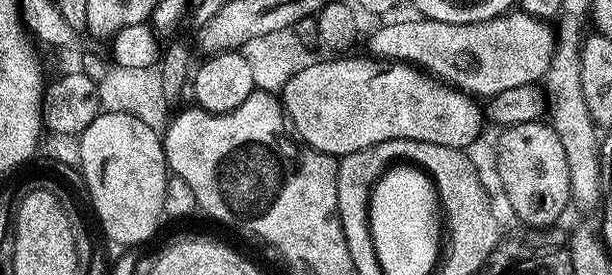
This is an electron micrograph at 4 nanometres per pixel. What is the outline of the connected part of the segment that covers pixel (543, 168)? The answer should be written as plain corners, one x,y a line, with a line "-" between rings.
537,120
508,126
499,133
495,141
497,174
517,219
521,223
525,222
524,226
528,228
547,228
559,223
560,213
569,209
572,193
566,151
551,123

